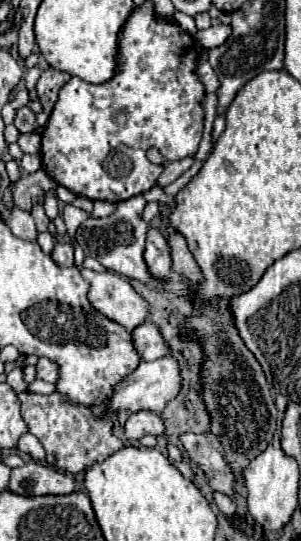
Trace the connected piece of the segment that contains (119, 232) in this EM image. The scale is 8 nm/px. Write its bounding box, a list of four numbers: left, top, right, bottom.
[76,194,190,302]

